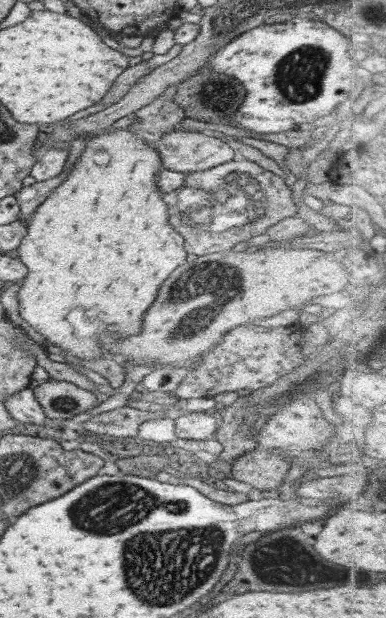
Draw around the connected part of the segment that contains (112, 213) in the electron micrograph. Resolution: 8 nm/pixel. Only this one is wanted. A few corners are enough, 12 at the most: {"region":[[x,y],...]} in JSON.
{"region":[[129,126],[30,215],[18,313],[78,359],[185,263]]}

